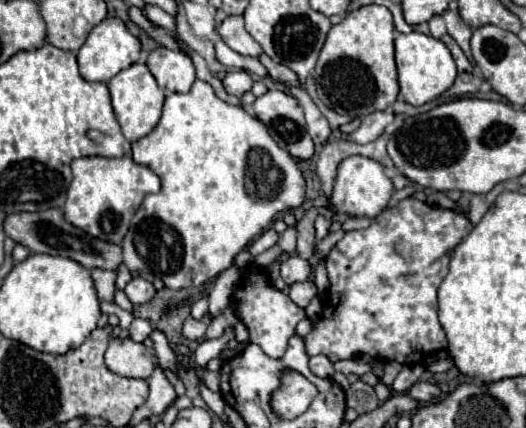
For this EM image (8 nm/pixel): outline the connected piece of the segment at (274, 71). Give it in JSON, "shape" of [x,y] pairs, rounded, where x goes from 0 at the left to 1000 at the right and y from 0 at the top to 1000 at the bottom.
{"shape":[[[500,126],[492,140],[496,140],[496,150],[508,159],[511,178],[515,178],[523,192],[534,192],[534,196],[546,196],[546,201],[568,201],[568,196],[572,196],[572,192],[568,192],[568,178],[565,178],[557,164],[549,164],[546,154],[519,145],[519,140],[515,140],[511,131],[504,131],[504,126]]]}

